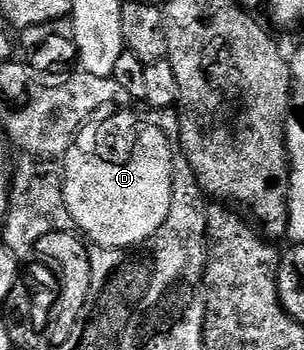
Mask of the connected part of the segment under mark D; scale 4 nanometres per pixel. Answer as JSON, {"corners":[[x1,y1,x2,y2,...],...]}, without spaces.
{"corners":[[111,111,96,112,73,137,63,171,63,201,72,225,92,245,108,250,130,250,146,242,165,222,171,205,177,156,171,153,172,141,160,125,148,124,142,115]]}

